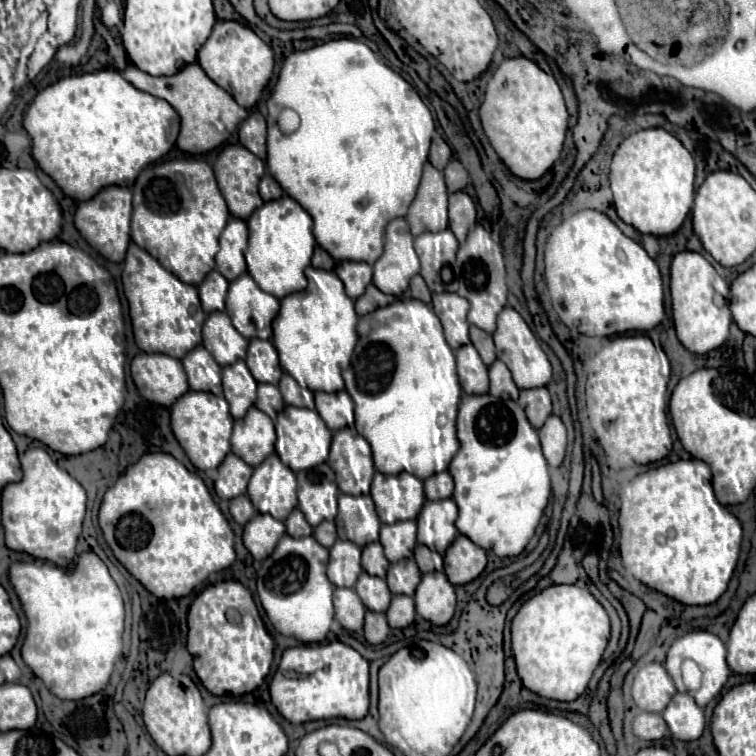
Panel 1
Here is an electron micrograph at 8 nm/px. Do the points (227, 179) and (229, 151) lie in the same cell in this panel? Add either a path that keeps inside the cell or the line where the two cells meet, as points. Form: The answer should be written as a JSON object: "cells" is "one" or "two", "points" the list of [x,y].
{"cells":"one","points":[[220,166]]}

